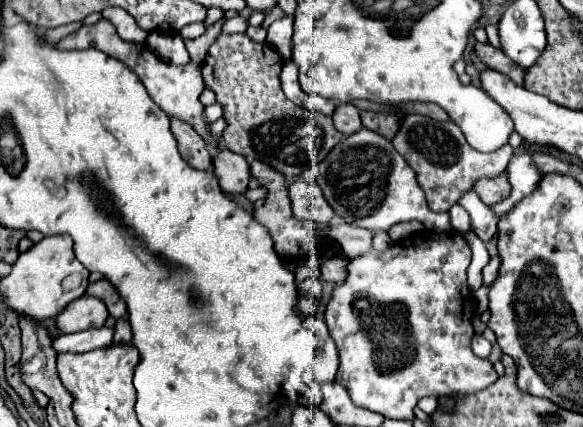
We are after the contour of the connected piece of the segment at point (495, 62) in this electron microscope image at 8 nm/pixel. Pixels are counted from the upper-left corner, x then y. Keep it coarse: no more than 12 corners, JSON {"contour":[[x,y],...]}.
{"contour":[[489,42],[475,44],[479,60],[507,76],[523,82],[523,70]]}

